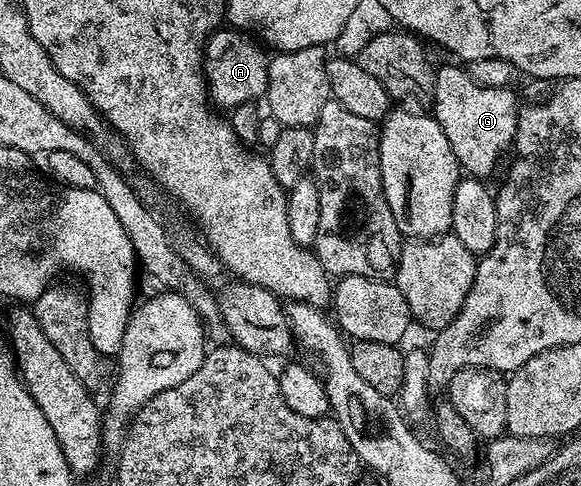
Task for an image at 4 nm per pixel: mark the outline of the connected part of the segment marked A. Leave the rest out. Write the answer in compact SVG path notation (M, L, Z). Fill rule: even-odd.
M217 28L209 36L208 44L204 47L204 76L208 80L211 101L217 107L231 108L263 99L268 92L268 63L270 61L269 55L267 53L264 55L265 47L239 29L224 29Z

